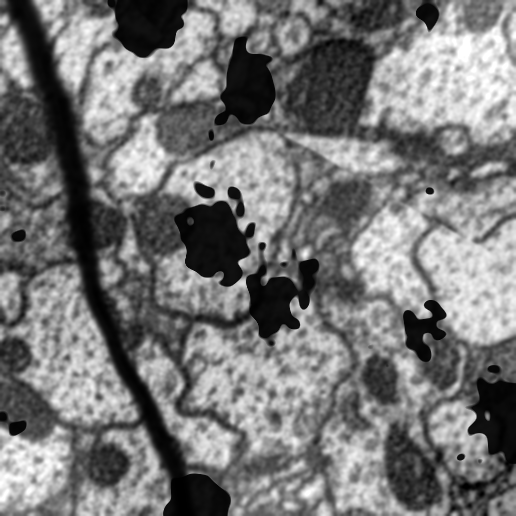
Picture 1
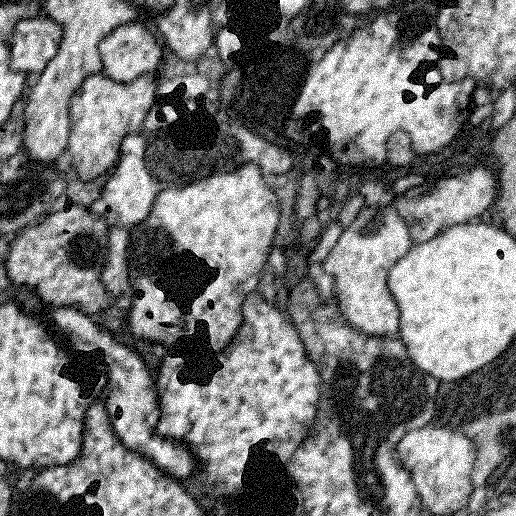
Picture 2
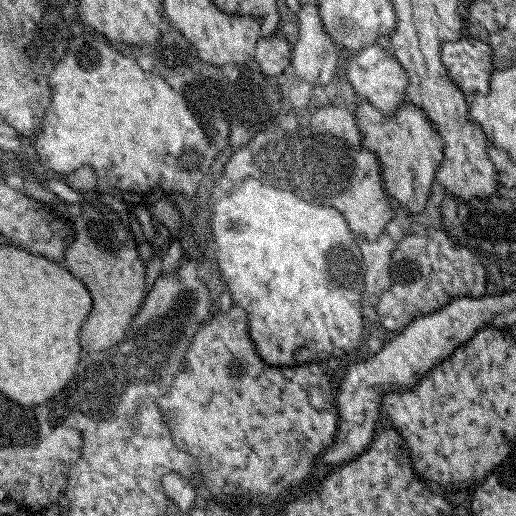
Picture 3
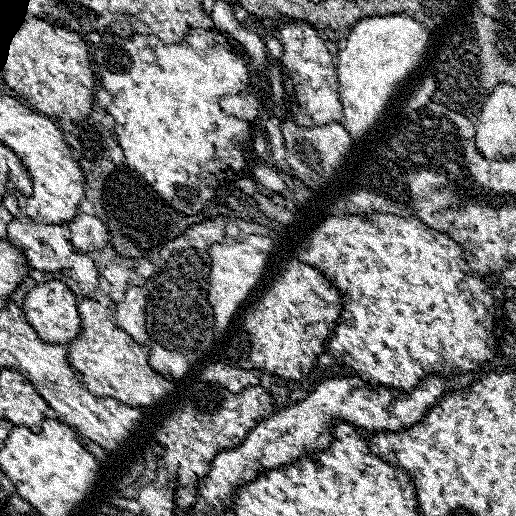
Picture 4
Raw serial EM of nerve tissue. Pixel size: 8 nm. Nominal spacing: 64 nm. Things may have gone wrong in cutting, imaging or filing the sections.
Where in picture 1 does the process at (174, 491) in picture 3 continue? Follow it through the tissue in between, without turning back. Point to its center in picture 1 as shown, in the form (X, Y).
(314, 488)

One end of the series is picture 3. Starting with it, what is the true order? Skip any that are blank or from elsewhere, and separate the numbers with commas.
3, 4, 2, 1

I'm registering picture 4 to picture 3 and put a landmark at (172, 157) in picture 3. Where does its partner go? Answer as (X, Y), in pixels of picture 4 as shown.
(192, 177)

